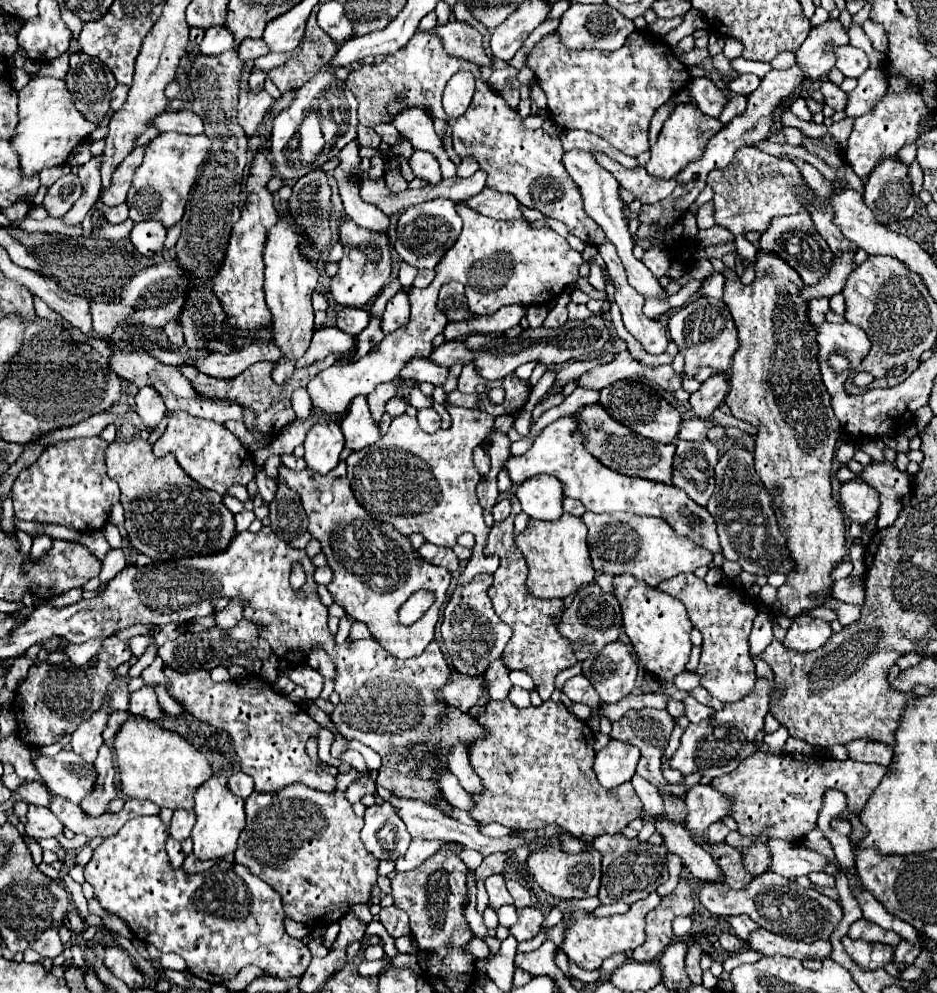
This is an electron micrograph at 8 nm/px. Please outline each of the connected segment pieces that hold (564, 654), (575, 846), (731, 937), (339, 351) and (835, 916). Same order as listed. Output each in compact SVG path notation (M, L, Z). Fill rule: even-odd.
M512 499L512 513L500 521L494 523L484 547L484 555L498 555L500 557L500 567L494 573L494 583L488 589L488 597L492 599L492 607L496 615L512 629L512 639L504 651L504 663L510 669L524 669L530 673L534 679L534 685L542 697L542 701L550 699L550 693L554 691L554 681L556 675L568 667L572 667L578 659L570 647L570 643L556 631L556 625L560 621L560 611L562 611L562 601L558 599L548 599L540 601L532 597L526 589L526 563L520 551L508 551L514 541L514 517L520 513L520 503L518 499ZM550 617L556 617L554 623Z
M560 831L554 837L560 839L560 847L562 851L570 853L570 855L578 855L586 849L596 849L602 853L602 885L600 885L600 905L612 905L616 901L624 901L624 903L634 903L638 899L646 899L652 891L656 891L656 887L660 883L664 883L668 879L666 873L666 847L654 847L650 843L640 843L638 839L626 839L622 835L600 835L596 837L592 843L584 843L578 837L570 835L568 831Z
M722 933L720 935L720 945L728 953L738 953L744 947L744 941L738 939L734 933Z
M322 327L314 333L314 339L310 343L310 351L302 359L298 359L298 367L310 365L314 361L320 361L328 355L350 355L358 351L358 343L354 335L348 335L340 331L338 327Z
M766 871L758 875L750 887L734 891L726 883L702 883L698 889L698 897L702 905L722 917L730 915L748 915L752 921L756 921L760 927L778 933L786 939L802 939L802 941L828 941L832 931L842 921L842 905L836 899L830 899L822 895L816 889L804 889L794 879L780 877L772 871Z

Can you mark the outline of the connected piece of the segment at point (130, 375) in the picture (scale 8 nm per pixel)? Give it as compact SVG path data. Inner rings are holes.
M108 343L108 345L110 345L110 349L112 349L112 361L110 361L110 363L112 363L112 369L114 369L120 377L124 377L124 379L136 383L138 387L152 385L152 387L162 395L162 399L164 399L168 411L178 411L178 409L182 409L182 411L186 411L186 413L190 413L190 415L196 415L196 417L202 417L202 419L212 419L212 421L216 421L216 423L224 423L226 419L242 421L242 407L240 407L238 403L210 401L210 399L200 397L200 395L192 389L190 381L188 381L176 367L158 363L158 359L154 359L152 355L146 355L144 351L122 353L114 343Z

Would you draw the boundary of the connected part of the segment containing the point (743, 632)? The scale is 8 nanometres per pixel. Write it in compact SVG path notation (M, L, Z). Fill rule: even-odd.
M682 573L672 579L666 579L658 585L658 589L680 599L686 605L692 625L704 637L700 663L696 667L696 673L700 673L702 677L702 687L706 687L712 697L724 703L738 701L750 695L757 676L749 650L746 649L748 649L748 635L760 611L754 599L742 593L734 585L724 585L724 583L706 585L705 581L694 573Z

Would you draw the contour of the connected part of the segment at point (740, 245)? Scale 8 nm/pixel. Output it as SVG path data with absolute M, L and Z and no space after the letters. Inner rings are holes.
M740 234L735 237L736 251L751 264L756 260L756 253L758 251L754 244L751 244L746 238L745 234Z

